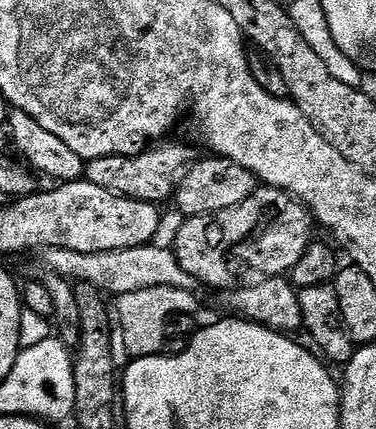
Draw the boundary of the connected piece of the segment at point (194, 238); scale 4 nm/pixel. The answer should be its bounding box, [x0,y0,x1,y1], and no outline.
[173,185,315,289]

